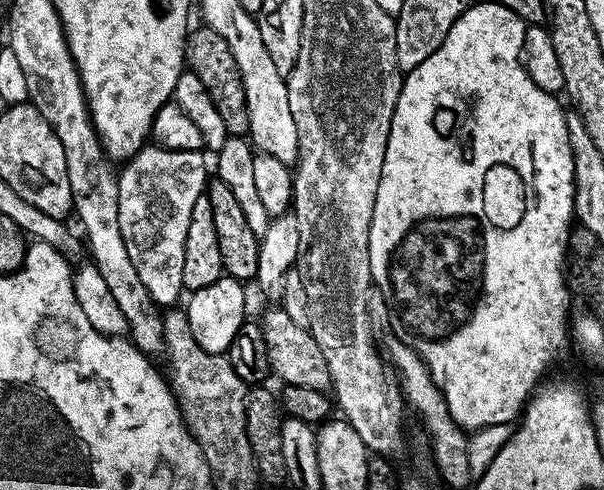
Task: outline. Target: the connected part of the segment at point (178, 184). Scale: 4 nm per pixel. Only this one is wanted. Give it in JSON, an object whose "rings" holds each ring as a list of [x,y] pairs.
{"rings":[[[150,143],[125,162],[117,174],[120,235],[124,235],[128,259],[132,259],[132,267],[136,267],[136,275],[140,275],[140,283],[144,283],[154,304],[159,307],[177,306],[178,296],[184,293],[184,243],[188,239],[188,223],[192,223],[192,207],[196,207],[196,199],[204,195],[208,184],[206,161],[202,156],[201,152],[163,149],[157,143]]]}

